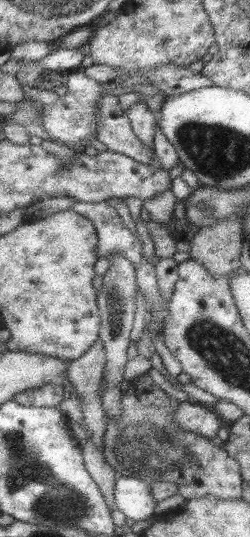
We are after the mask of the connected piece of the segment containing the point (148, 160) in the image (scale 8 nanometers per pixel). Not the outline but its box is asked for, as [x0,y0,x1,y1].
[97,94,157,165]

